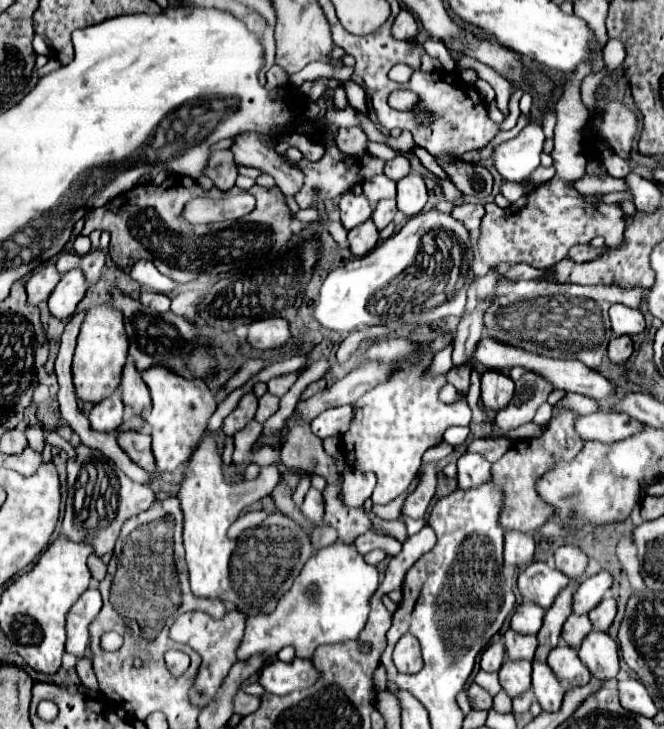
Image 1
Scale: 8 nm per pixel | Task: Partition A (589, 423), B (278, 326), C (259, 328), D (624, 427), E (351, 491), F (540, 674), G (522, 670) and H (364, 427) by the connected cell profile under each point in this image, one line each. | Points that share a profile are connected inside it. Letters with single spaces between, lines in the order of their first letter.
A D
B C
E
F
G
H

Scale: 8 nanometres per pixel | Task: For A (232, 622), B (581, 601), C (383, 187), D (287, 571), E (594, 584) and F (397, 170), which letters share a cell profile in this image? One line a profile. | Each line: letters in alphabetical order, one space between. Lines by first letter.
A
B E
C
D
F

